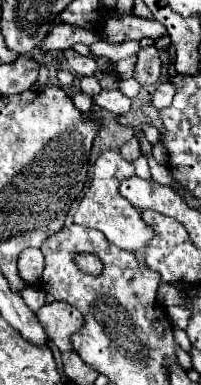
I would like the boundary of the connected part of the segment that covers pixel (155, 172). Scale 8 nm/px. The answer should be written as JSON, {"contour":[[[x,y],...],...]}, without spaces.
{"contour":[[[149,157],[149,165],[151,165],[151,175],[157,183],[165,183],[165,185],[171,185],[171,173],[167,169],[167,165],[159,165],[153,157]]]}

